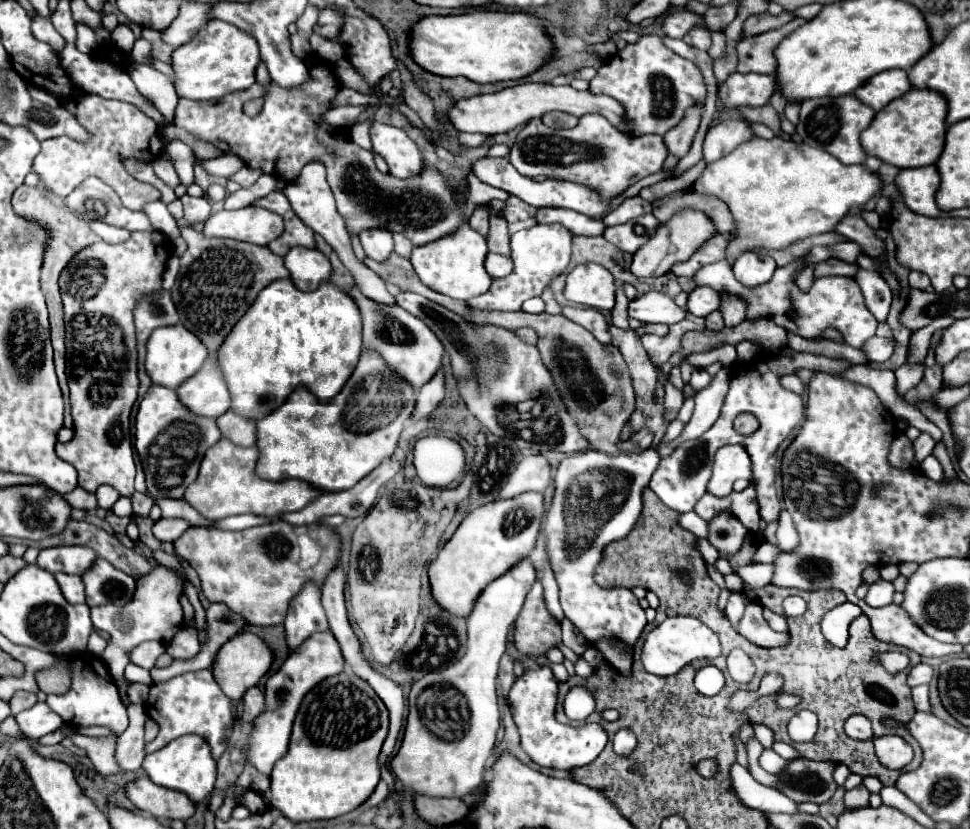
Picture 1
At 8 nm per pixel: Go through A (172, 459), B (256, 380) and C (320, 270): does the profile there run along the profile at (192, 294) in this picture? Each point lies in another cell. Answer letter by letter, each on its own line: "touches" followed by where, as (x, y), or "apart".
A: apart
B: touches (246, 311)
C: touches (286, 267)

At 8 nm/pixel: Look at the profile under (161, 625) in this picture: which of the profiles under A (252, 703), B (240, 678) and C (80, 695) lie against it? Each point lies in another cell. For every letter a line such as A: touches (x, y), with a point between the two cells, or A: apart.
A: apart
B: apart
C: touches (115, 684)

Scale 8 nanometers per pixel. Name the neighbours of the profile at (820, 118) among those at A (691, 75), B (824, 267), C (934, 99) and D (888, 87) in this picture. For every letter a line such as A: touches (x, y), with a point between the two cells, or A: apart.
A: apart
B: apart
C: touches (861, 132)
D: touches (864, 103)

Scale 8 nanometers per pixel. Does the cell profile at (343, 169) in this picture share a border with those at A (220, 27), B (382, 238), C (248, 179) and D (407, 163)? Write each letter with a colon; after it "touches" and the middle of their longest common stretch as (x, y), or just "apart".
A: touches (214, 99)
B: touches (376, 228)
C: touches (254, 169)
D: touches (406, 177)

